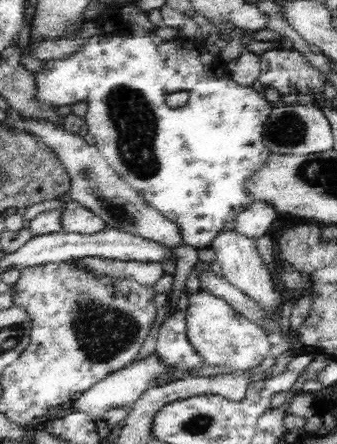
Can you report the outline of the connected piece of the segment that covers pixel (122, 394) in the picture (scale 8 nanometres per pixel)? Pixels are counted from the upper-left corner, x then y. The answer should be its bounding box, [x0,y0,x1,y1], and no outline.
[75,353,168,419]

